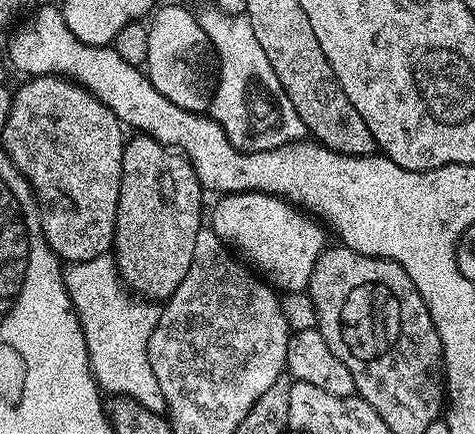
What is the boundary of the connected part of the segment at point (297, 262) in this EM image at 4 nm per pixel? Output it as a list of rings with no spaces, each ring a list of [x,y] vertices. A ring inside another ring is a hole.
[[[238,191],[217,199],[220,200],[210,220],[212,232],[233,252],[243,256],[277,292],[303,292],[318,257],[326,249],[325,228],[311,214],[276,195]]]

